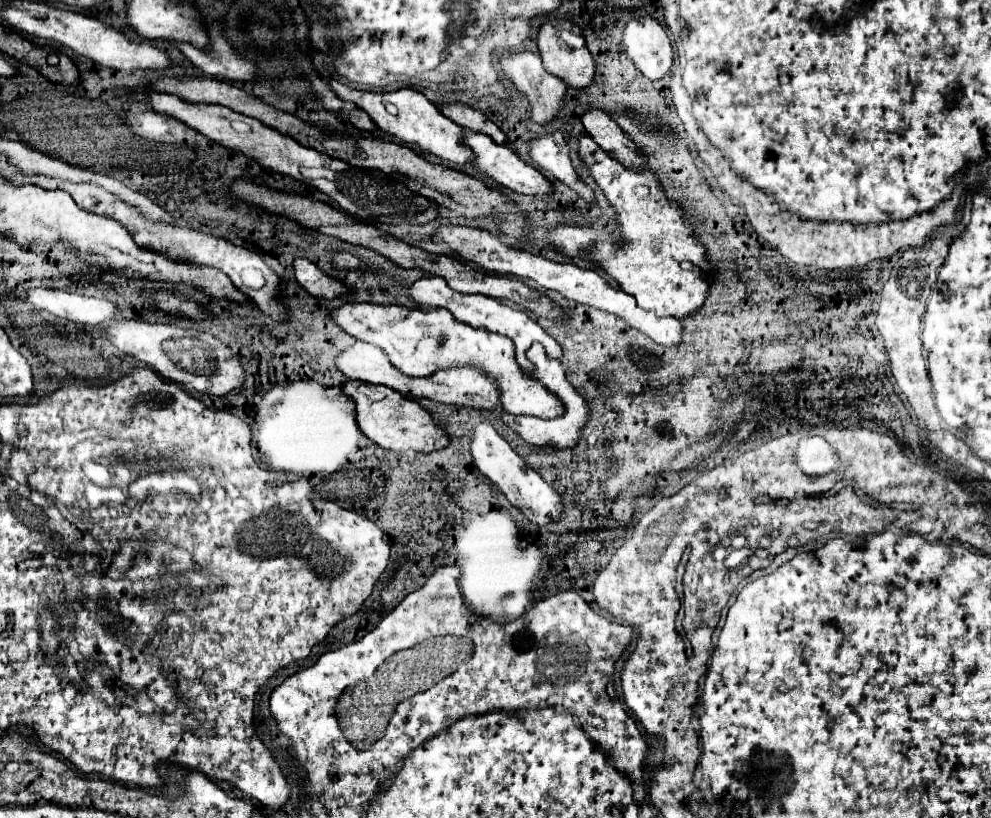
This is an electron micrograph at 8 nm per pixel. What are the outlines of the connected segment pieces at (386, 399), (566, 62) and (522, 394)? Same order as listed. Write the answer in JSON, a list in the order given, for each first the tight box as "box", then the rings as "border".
[{"box":[342,381,450,453],"border":[[[346,381],[342,387],[348,397],[356,401],[356,411],[358,411],[358,425],[362,433],[378,443],[382,449],[396,451],[396,453],[406,453],[406,451],[416,451],[416,453],[432,453],[438,449],[448,447],[450,435],[446,429],[434,421],[434,417],[416,401],[406,399],[400,393],[392,391],[390,387],[384,385],[370,385],[370,383],[356,383],[356,381]]]},{"box":[538,19,594,89],"border":[[[556,19],[544,23],[538,33],[538,49],[544,61],[544,69],[560,77],[566,85],[584,89],[594,81],[594,59],[586,47],[568,47],[558,37],[558,29],[568,29],[574,35],[580,35],[580,29],[572,21]]]},{"box":[332,303,564,419],"border":[[[346,303],[342,305],[340,309],[336,309],[332,313],[332,317],[336,319],[336,323],[352,337],[356,337],[358,341],[364,341],[364,343],[372,343],[376,347],[380,347],[390,363],[402,371],[404,375],[408,377],[428,377],[440,369],[452,369],[452,367],[464,367],[464,365],[470,365],[470,367],[476,367],[476,369],[482,369],[484,373],[488,373],[490,379],[496,381],[498,389],[500,389],[500,403],[502,403],[502,409],[506,413],[512,413],[512,415],[532,415],[532,417],[540,417],[540,419],[556,419],[560,415],[564,415],[564,405],[562,401],[550,393],[538,379],[534,379],[532,375],[524,373],[518,363],[516,363],[516,357],[514,357],[514,347],[512,347],[512,341],[504,335],[498,335],[498,333],[492,333],[492,331],[486,331],[486,329],[474,329],[470,327],[468,323],[462,323],[462,321],[456,321],[454,315],[450,315],[448,309],[418,309],[418,307],[404,307],[404,305],[374,305],[374,303]]]}]

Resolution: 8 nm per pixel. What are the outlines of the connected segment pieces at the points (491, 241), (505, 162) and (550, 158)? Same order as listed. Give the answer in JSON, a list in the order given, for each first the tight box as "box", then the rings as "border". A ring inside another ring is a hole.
[{"box":[432,225,682,347],"border":[[[444,225],[438,229],[438,233],[432,235],[432,241],[438,243],[446,243],[452,247],[454,253],[458,253],[460,259],[464,259],[466,263],[478,265],[484,271],[490,273],[504,273],[504,275],[512,275],[518,279],[532,279],[536,281],[542,289],[552,289],[558,291],[560,295],[564,295],[566,299],[580,303],[580,305],[588,305],[594,309],[602,309],[608,311],[612,315],[618,315],[622,321],[626,321],[630,327],[636,327],[638,331],[642,331],[644,335],[652,337],[656,343],[666,345],[666,347],[676,347],[682,343],[682,325],[678,319],[672,317],[658,317],[652,311],[644,311],[638,307],[636,299],[628,293],[624,293],[622,289],[614,289],[606,283],[606,279],[592,271],[592,269],[580,269],[576,265],[570,263],[556,263],[556,261],[548,261],[542,255],[534,255],[528,251],[518,251],[518,249],[510,249],[506,247],[496,235],[482,231],[482,229],[472,229],[472,227],[456,227],[456,225]]]},{"box":[464,131,554,197],"border":[[[464,131],[464,143],[468,147],[472,147],[472,151],[476,153],[476,159],[472,163],[474,169],[478,169],[480,173],[492,177],[494,181],[498,181],[500,185],[512,189],[514,193],[522,193],[522,195],[540,195],[540,197],[550,197],[554,193],[552,183],[534,167],[526,165],[524,161],[520,161],[520,157],[508,149],[506,145],[496,145],[488,135],[482,133],[472,133],[472,131]]]},{"box":[530,133,596,203],"border":[[[554,133],[552,137],[542,137],[536,141],[530,141],[530,153],[532,159],[550,175],[554,175],[558,181],[566,183],[572,191],[576,191],[586,203],[596,203],[596,195],[594,191],[578,177],[578,173],[572,167],[572,159],[570,159],[570,147],[564,141],[564,137],[560,137],[558,133]]]}]

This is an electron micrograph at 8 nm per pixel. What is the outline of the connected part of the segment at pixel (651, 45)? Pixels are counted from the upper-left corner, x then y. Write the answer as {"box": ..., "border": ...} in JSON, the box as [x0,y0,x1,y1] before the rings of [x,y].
{"box":[624,17,674,81],"border":[[[654,17],[630,19],[624,31],[624,43],[626,53],[648,79],[660,81],[670,73],[674,63],[672,43]]]}

